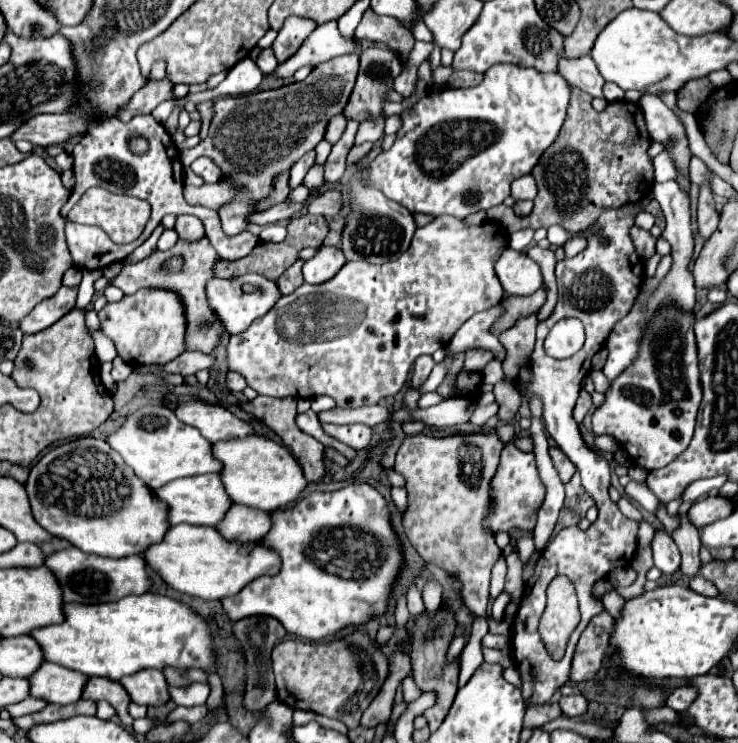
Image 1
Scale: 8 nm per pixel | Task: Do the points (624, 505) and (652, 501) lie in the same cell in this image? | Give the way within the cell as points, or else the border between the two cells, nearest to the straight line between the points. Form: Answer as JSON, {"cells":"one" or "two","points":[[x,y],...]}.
{"cells":"two","points":[[626,496],[644,512]]}

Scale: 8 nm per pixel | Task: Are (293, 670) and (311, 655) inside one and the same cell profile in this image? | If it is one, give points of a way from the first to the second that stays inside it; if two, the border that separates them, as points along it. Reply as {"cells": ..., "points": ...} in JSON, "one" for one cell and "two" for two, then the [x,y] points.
{"cells":"one","points":[[297,662]]}

